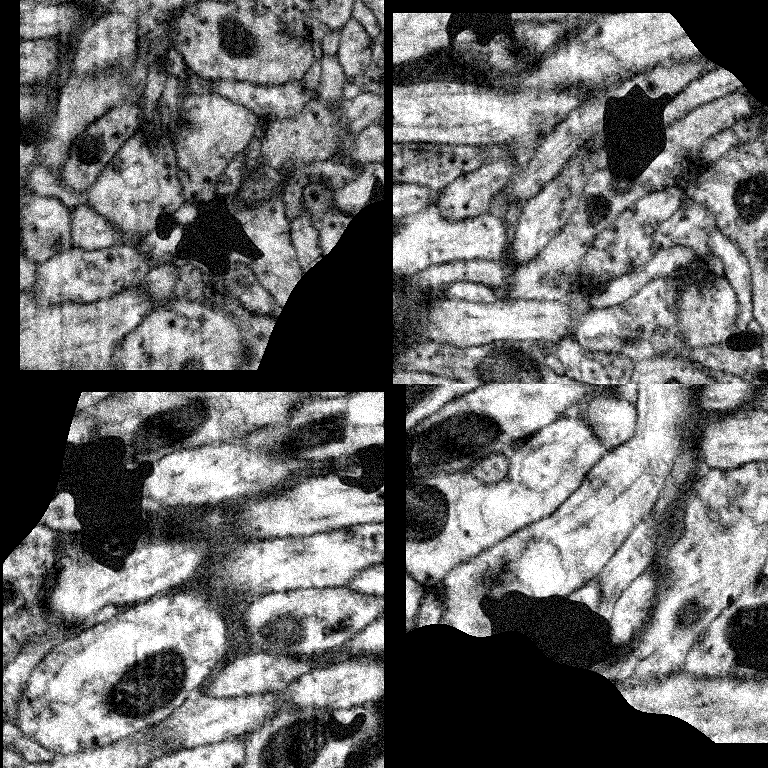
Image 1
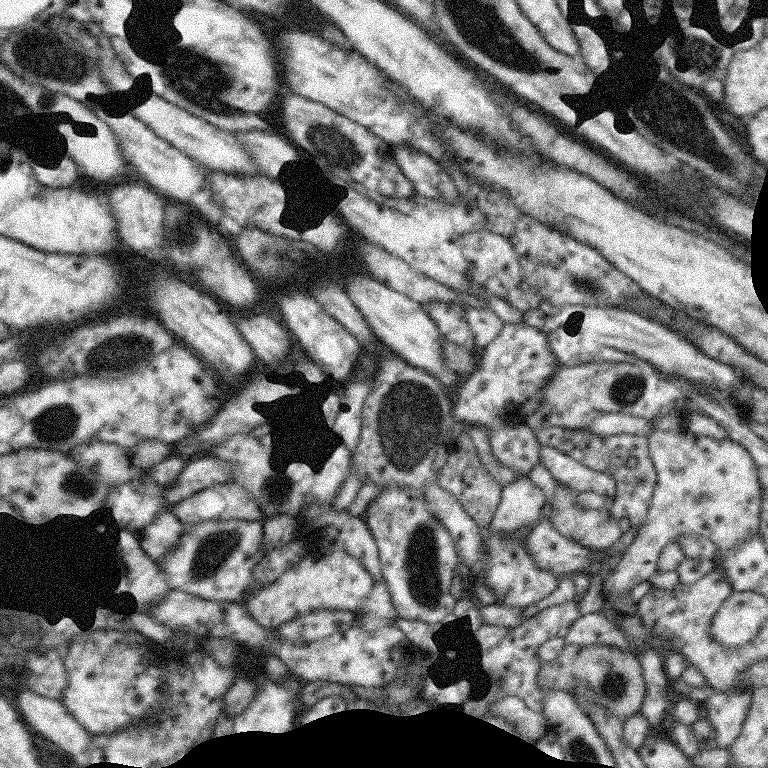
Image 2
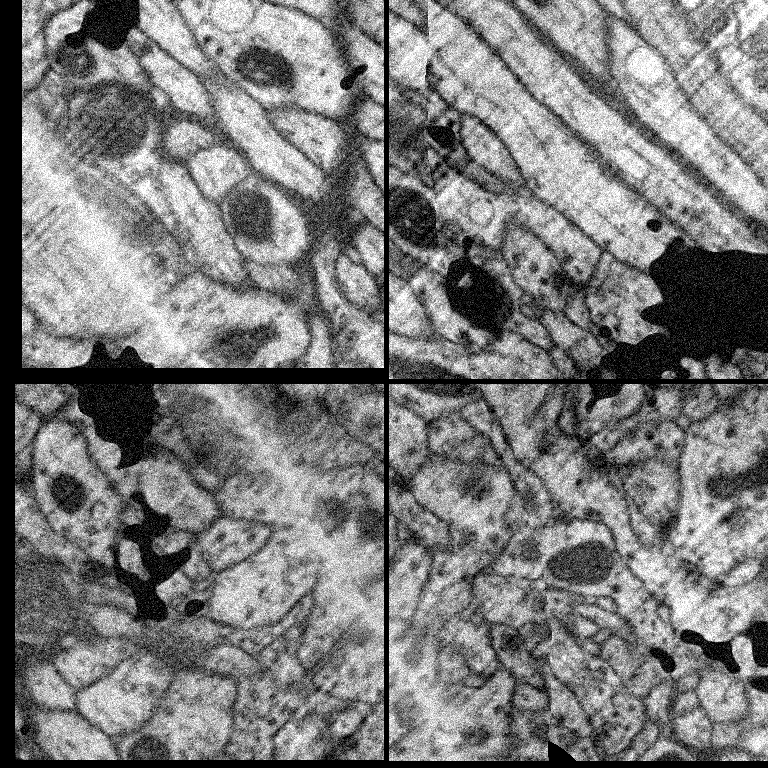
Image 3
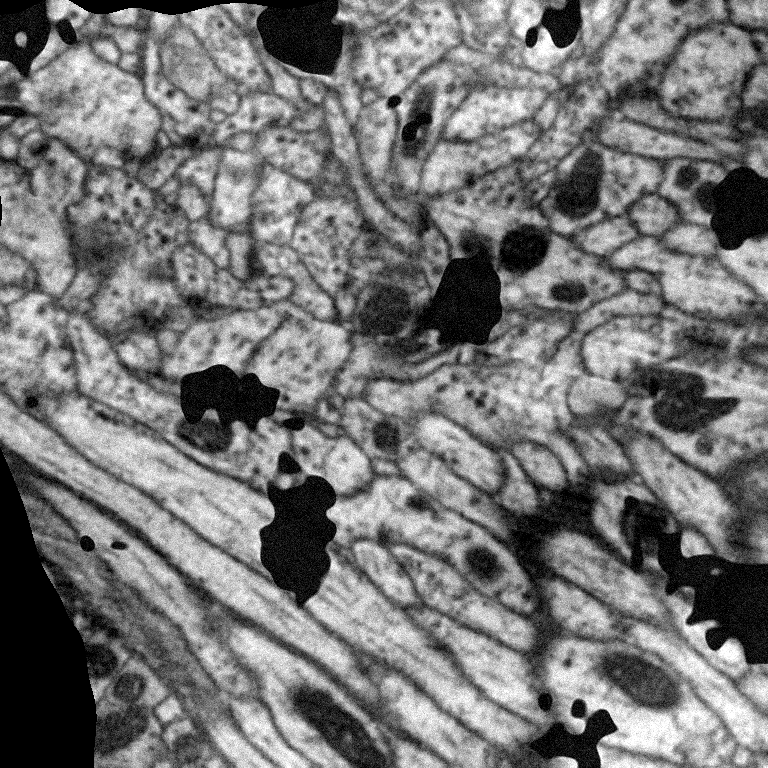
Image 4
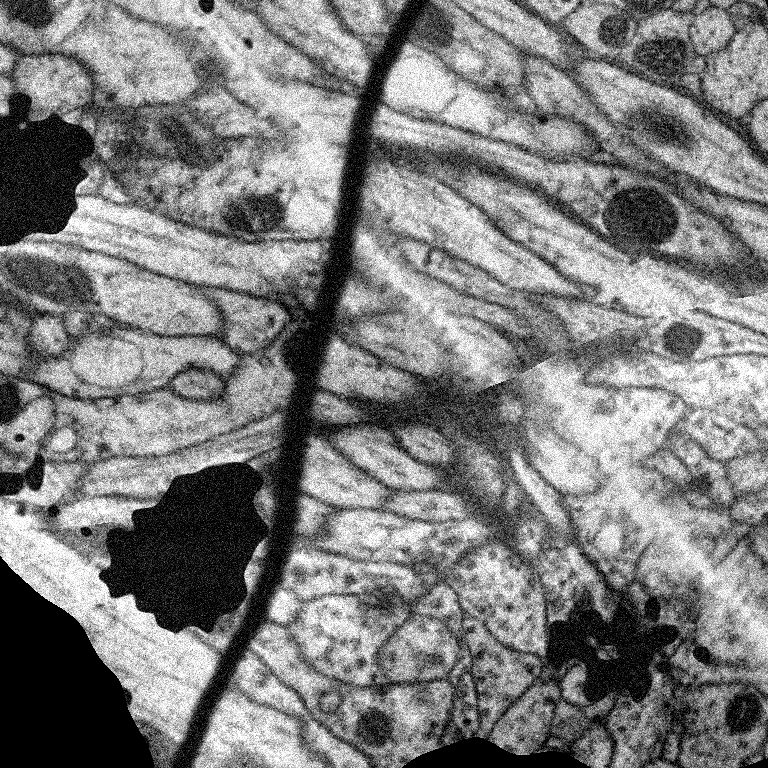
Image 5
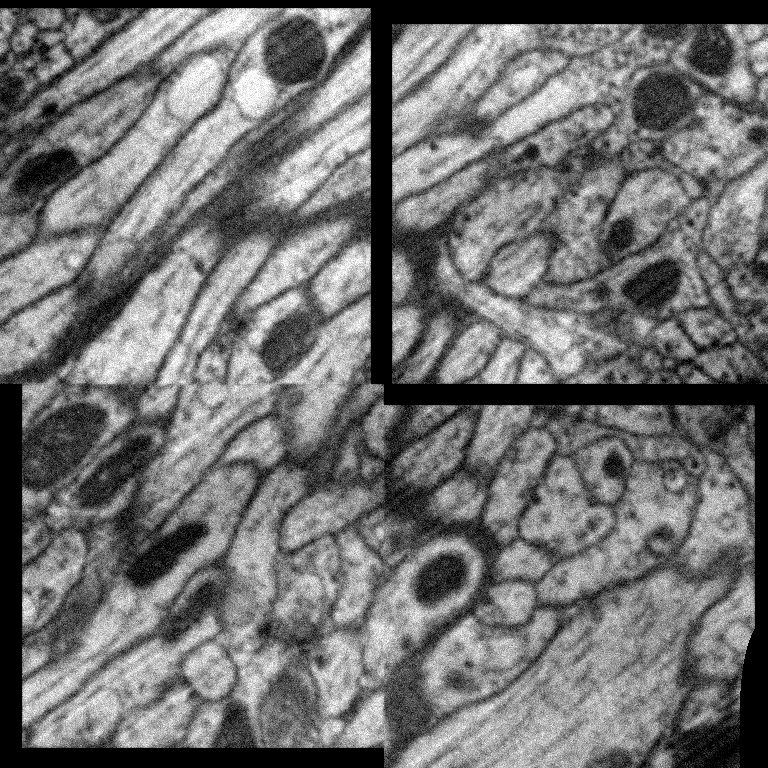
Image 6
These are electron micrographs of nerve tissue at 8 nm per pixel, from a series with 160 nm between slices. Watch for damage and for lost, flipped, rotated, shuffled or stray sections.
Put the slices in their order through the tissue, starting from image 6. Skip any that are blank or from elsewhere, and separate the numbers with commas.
6, 5, 1, 2, 4, 3

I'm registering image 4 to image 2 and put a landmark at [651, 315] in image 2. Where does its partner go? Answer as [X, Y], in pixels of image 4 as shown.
[144, 404]

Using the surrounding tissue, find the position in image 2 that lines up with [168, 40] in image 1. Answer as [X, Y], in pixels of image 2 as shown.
[372, 491]

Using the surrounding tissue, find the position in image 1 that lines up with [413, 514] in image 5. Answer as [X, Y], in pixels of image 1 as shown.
[123, 35]

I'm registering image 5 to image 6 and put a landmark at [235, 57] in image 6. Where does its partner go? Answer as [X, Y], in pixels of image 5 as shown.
[616, 163]

